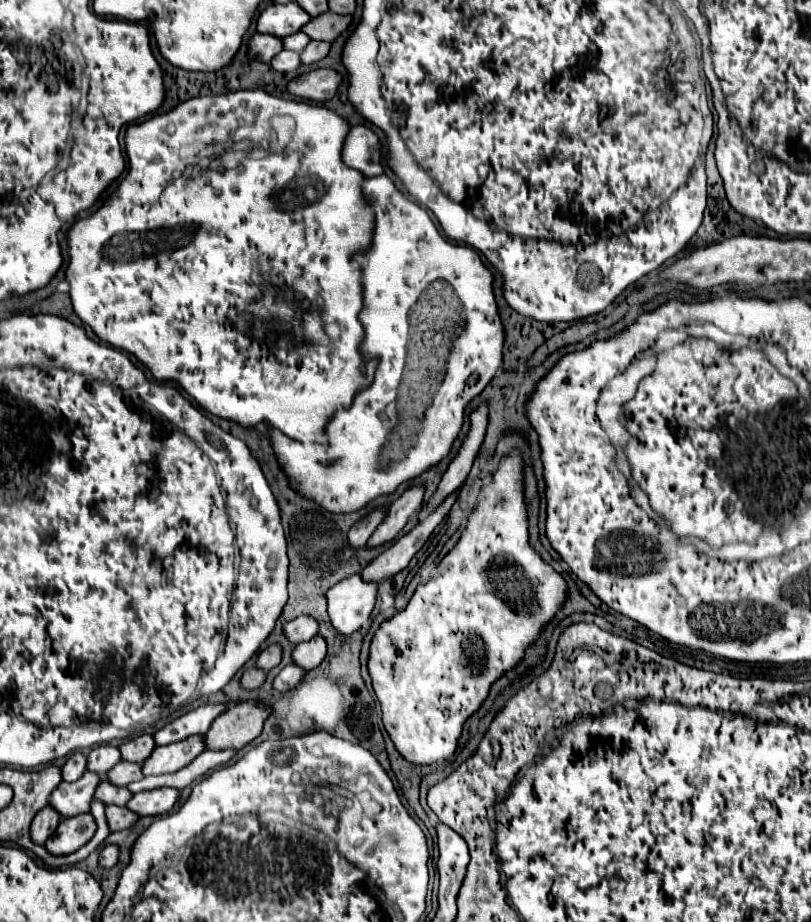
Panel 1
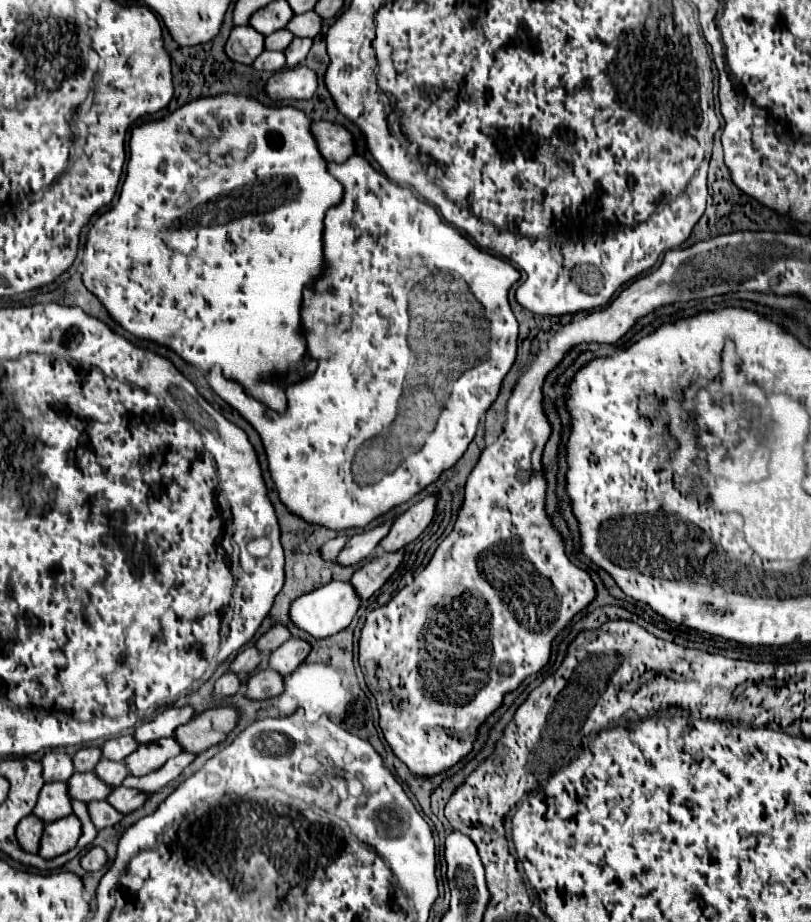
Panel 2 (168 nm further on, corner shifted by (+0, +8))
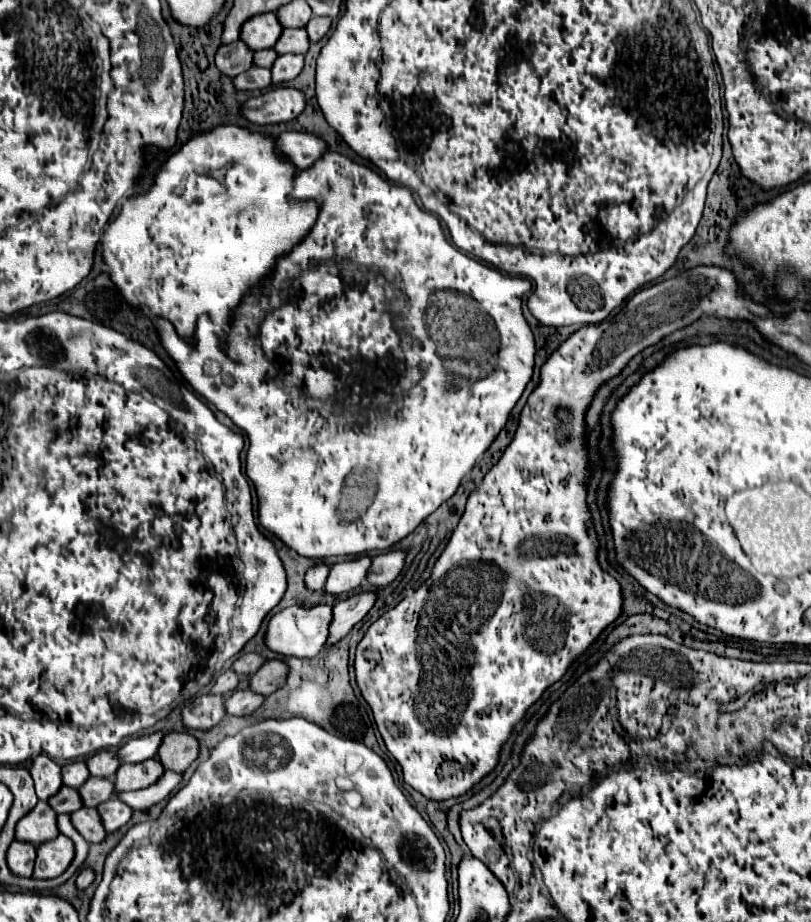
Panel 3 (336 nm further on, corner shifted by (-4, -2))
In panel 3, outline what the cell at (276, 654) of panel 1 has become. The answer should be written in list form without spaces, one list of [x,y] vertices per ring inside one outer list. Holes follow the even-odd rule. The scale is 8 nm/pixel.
[[[229,669],[229,671],[225,671],[225,673],[221,673],[217,677],[211,693],[215,693],[215,695],[229,695],[229,693],[233,693],[237,689],[239,681],[241,681],[241,675],[237,675],[235,671]]]

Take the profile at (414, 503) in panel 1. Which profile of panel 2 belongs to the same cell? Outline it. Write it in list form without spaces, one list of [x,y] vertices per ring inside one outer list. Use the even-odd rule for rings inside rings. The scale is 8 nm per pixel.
[[[391,521],[379,525],[379,527],[371,529],[371,531],[363,531],[363,533],[353,535],[347,541],[347,545],[341,549],[341,553],[337,555],[335,563],[343,565],[343,567],[353,567],[353,565],[369,559],[369,555],[375,551],[379,541],[389,533],[389,527],[391,527]]]

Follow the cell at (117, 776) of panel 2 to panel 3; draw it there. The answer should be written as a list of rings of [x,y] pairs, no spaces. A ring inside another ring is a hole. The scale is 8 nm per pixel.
[[[89,777],[87,783],[83,783],[83,787],[79,787],[79,793],[81,793],[83,805],[97,807],[115,795],[115,783],[113,783],[113,779]]]

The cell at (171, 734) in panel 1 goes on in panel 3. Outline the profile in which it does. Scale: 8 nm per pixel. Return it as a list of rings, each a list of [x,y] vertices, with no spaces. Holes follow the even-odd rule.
[[[155,731],[155,733],[143,735],[143,737],[131,739],[119,749],[117,755],[123,763],[137,763],[137,761],[145,761],[149,757],[155,757],[155,753],[167,733],[169,731]]]

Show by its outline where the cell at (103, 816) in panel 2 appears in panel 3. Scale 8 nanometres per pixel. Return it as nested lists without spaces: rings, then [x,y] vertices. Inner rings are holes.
[[[81,807],[71,815],[71,821],[75,829],[89,841],[89,843],[101,843],[107,837],[107,831],[103,827],[103,821],[99,817],[99,811],[95,807]]]

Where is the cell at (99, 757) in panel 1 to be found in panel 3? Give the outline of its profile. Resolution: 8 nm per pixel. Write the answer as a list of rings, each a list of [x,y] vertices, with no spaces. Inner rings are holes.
[[[75,761],[63,767],[63,785],[79,789],[89,779],[89,769],[85,761]]]

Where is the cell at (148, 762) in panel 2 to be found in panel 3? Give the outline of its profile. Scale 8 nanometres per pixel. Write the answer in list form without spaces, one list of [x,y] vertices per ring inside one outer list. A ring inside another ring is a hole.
[[[157,757],[139,761],[139,763],[123,763],[117,771],[115,779],[115,791],[135,791],[135,789],[145,789],[161,779],[165,773],[165,767]]]

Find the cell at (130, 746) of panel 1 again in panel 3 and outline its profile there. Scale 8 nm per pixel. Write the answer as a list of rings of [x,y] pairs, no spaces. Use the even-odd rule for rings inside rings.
[[[99,751],[91,759],[87,759],[87,767],[91,775],[113,779],[115,771],[121,767],[121,761],[115,751]]]

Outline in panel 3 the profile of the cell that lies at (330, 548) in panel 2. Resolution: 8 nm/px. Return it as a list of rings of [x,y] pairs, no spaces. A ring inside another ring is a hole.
[[[317,563],[313,565],[307,573],[305,573],[305,585],[313,591],[317,589],[323,589],[325,587],[325,581],[327,581],[327,575],[329,575],[329,565],[327,563]]]

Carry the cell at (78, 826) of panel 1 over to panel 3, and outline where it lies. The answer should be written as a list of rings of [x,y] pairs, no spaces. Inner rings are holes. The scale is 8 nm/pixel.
[[[59,835],[53,841],[47,841],[39,845],[37,849],[37,861],[35,861],[35,879],[51,879],[55,875],[61,875],[73,861],[75,847],[73,841],[65,835]]]

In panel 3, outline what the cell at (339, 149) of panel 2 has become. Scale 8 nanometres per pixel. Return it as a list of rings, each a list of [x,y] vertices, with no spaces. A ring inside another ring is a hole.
[[[301,131],[281,133],[279,149],[287,157],[291,157],[291,161],[299,171],[309,169],[315,161],[319,161],[325,153],[329,153],[329,145],[321,137],[313,133],[301,133]]]

